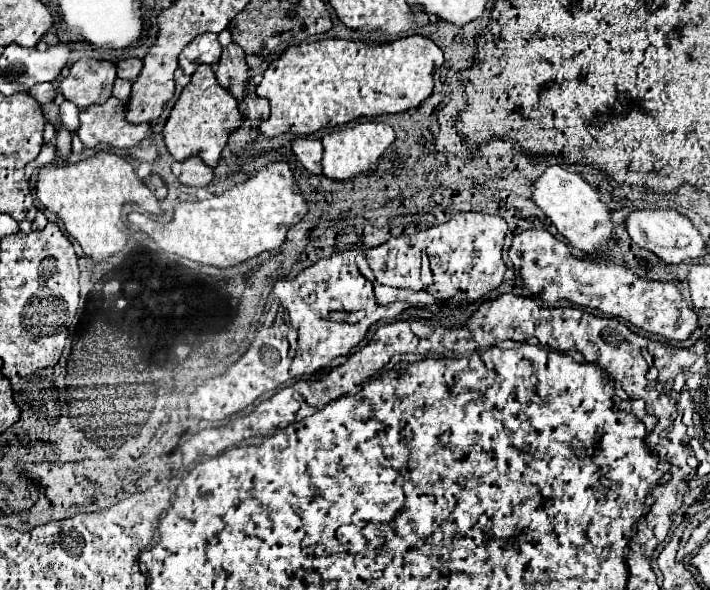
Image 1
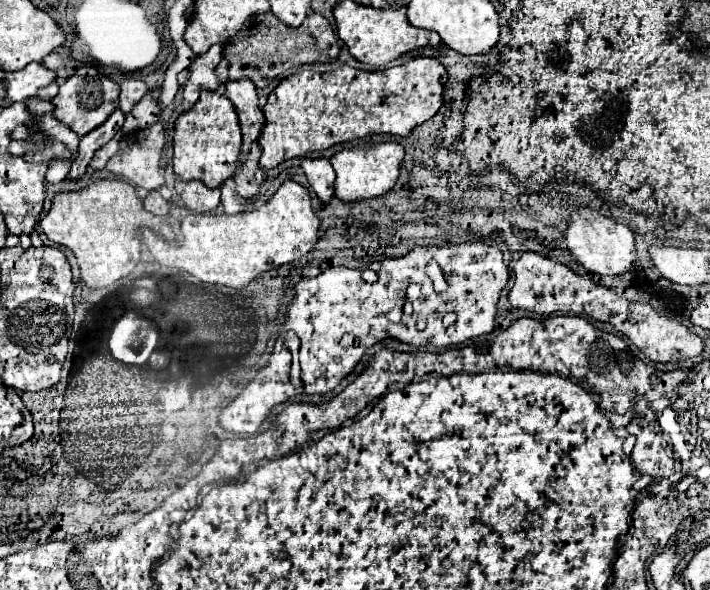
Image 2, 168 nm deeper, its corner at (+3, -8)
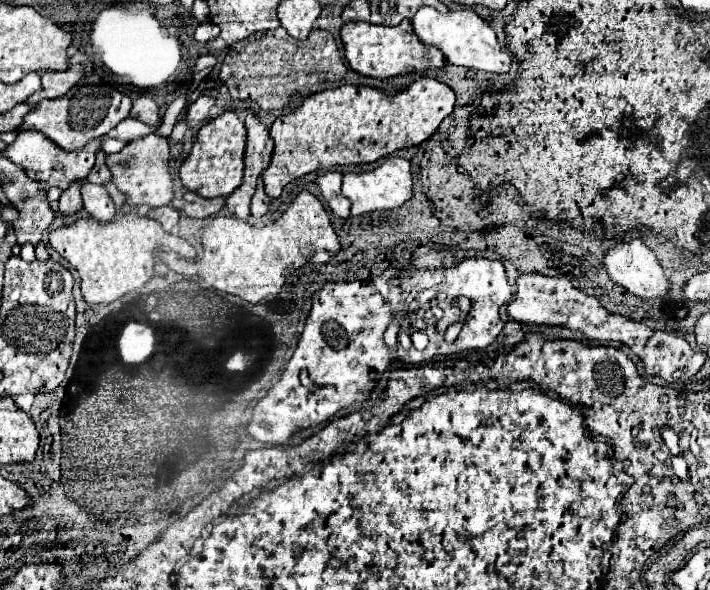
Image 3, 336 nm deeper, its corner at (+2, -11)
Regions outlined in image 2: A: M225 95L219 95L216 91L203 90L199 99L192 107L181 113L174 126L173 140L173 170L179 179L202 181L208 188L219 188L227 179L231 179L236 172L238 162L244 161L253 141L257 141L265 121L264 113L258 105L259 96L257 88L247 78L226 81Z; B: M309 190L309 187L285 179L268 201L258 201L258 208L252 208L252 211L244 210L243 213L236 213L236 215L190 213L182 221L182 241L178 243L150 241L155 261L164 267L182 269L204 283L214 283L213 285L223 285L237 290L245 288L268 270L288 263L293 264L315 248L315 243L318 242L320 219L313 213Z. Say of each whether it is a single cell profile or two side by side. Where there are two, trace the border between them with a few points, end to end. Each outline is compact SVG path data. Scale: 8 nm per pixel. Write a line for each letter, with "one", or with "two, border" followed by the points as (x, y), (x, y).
A: two, border (225, 95), (232, 103), (240, 125), (241, 147), (239, 161)
B: one

